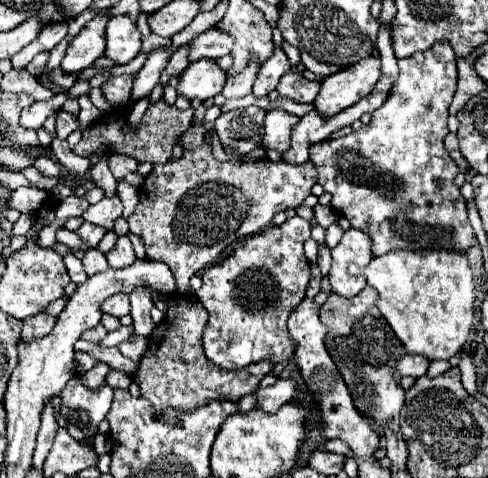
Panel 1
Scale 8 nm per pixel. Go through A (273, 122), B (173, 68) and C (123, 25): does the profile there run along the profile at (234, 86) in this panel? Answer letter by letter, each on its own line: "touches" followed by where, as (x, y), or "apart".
A: apart
B: apart
C: apart

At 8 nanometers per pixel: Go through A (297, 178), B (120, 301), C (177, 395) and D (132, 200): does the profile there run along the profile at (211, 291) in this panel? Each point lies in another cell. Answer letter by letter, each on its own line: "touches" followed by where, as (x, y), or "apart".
A: touches (235, 246)
B: apart
C: touches (203, 346)
D: apart

